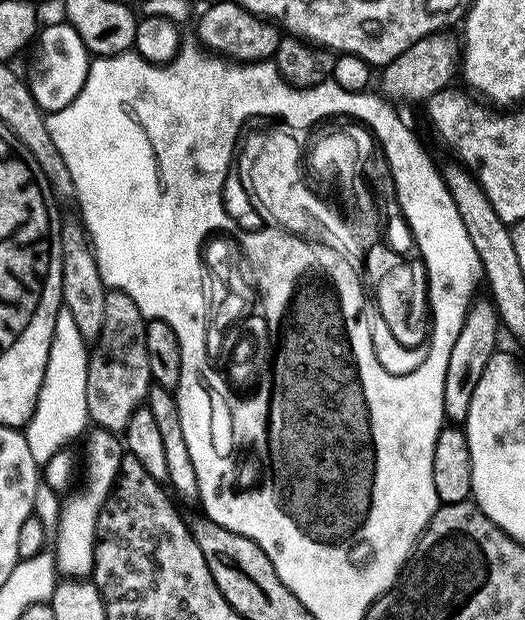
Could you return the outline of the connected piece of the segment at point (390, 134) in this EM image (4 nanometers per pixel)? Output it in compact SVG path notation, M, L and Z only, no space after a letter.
M369 90L366 92L352 92L348 96L348 108L354 113L358 114L362 118L367 118L375 128L377 129L378 138L382 138L386 142L386 146L389 148L390 152L390 163L395 167L396 184L398 185L398 204L402 206L404 213L407 213L407 220L410 222L409 228L413 230L412 236L417 239L417 250L420 253L420 259L426 262L426 266L430 269L430 278L432 280L432 289L434 290L433 301L436 303L436 345L432 347L430 351L431 363L433 366L442 366L446 362L450 362L450 350L454 350L454 342L458 342L458 334L462 330L464 325L464 319L468 313L469 306L472 305L474 297L477 295L476 292L476 280L478 284L478 277L481 275L480 271L480 259L478 254L474 250L474 245L470 243L470 234L466 234L466 226L462 226L462 218L458 218L458 206L454 202L454 198L450 198L450 190L444 185L444 177L442 175L441 169L439 167L435 168L432 165L432 160L430 157L424 153L424 148L422 145L416 141L416 136L407 128L406 125L400 121L400 116L392 108L393 105L389 103L383 95L377 94L375 91Z

